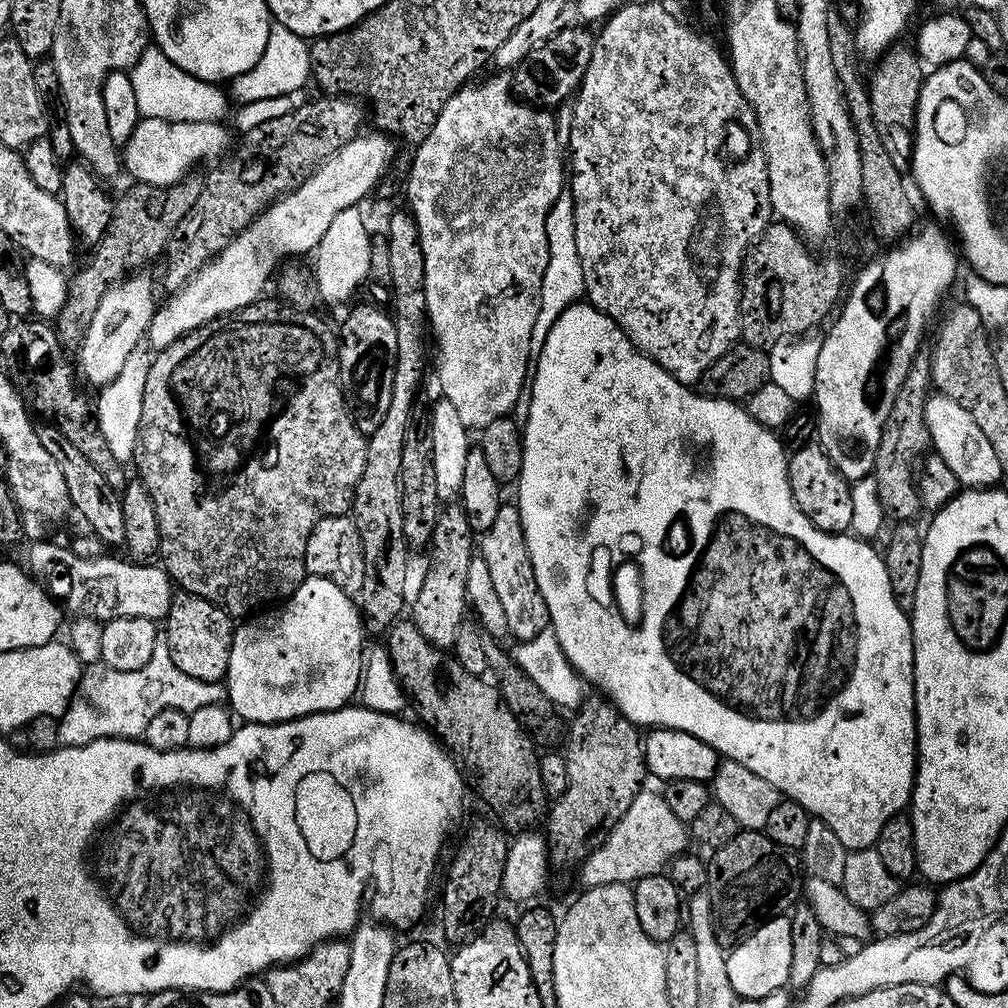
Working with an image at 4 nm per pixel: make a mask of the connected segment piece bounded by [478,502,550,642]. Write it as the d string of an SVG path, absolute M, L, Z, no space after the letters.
M501 503L494 523L478 540L478 554L490 569L490 578L494 582L494 591L498 593L506 613L506 626L509 633L517 641L534 638L550 627L546 602L542 598L542 590L538 590L538 582L534 578L534 566L530 562L530 554L526 546L526 538L520 521L520 510L515 503Z

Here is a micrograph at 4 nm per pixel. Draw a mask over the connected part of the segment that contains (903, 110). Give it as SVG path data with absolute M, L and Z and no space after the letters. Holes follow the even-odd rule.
M911 47L896 48L883 53L875 61L876 69L866 83L870 94L870 114L874 114L874 127L878 129L880 141L890 153L894 166L900 173L909 171L912 162L912 146L916 130L916 100L924 85L926 75L922 61ZM921 68L921 69L920 69Z

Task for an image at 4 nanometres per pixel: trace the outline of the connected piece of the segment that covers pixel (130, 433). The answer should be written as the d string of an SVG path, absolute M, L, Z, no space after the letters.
M147 343L136 344L118 374L110 383L99 389L98 402L95 401L94 404L94 416L100 433L106 440L107 448L114 455L115 460L123 464L129 463L133 456L138 426L141 424L142 418L142 396L145 394L146 379L150 374L153 359Z

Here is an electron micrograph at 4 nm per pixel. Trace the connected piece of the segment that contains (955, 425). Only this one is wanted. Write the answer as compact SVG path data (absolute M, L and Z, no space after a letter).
M929 395L922 404L922 424L928 429L928 438L935 455L940 456L942 462L950 466L950 470L954 470L965 489L986 488L1001 483L998 454L994 454L994 446L990 446L986 434L982 434L974 418L970 418L969 412L962 410L962 406L954 398Z

